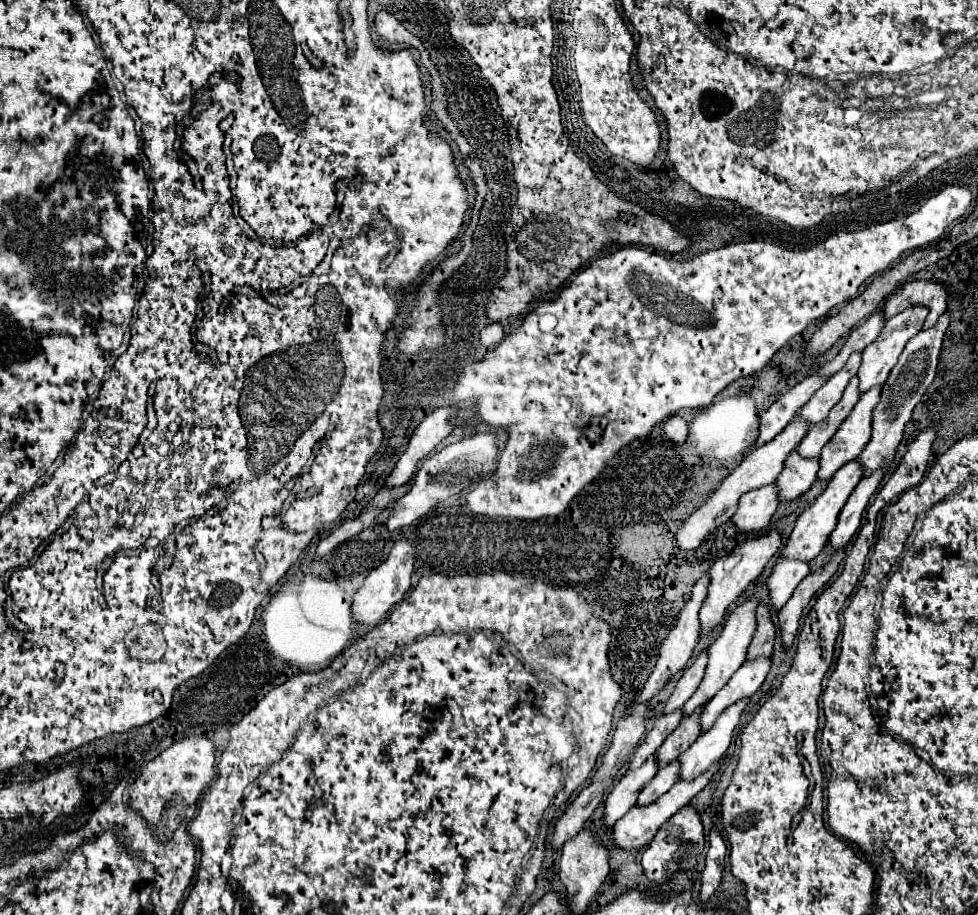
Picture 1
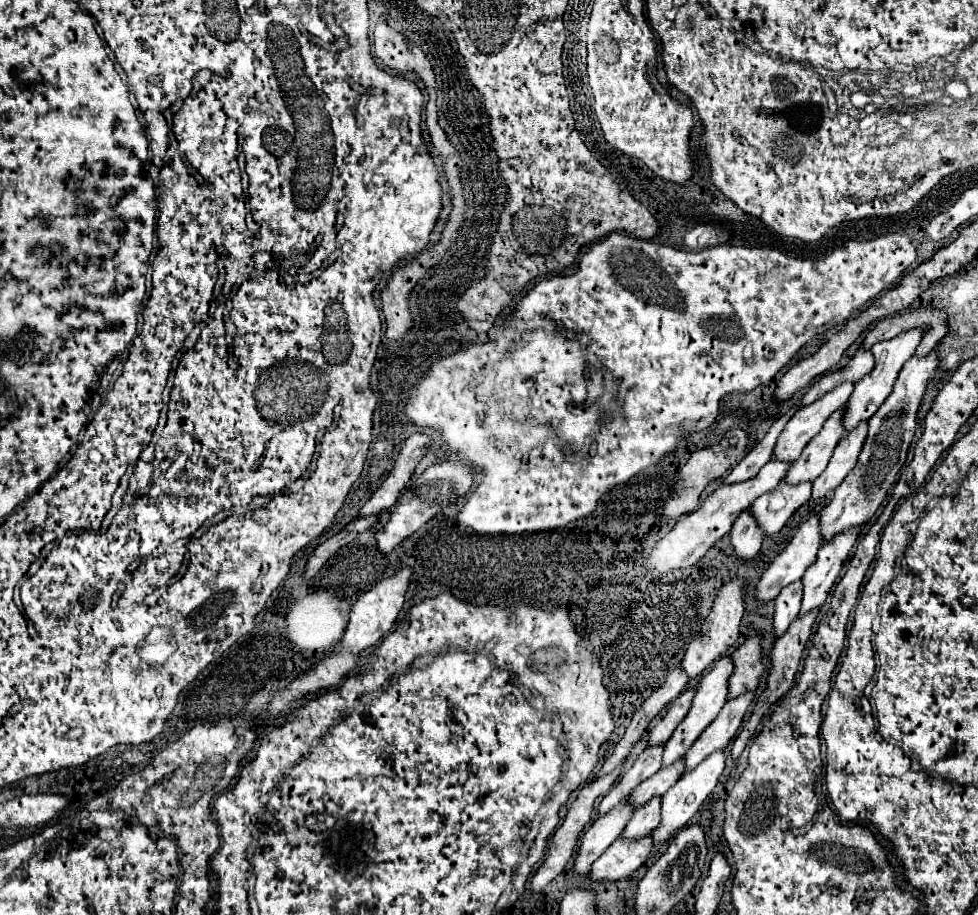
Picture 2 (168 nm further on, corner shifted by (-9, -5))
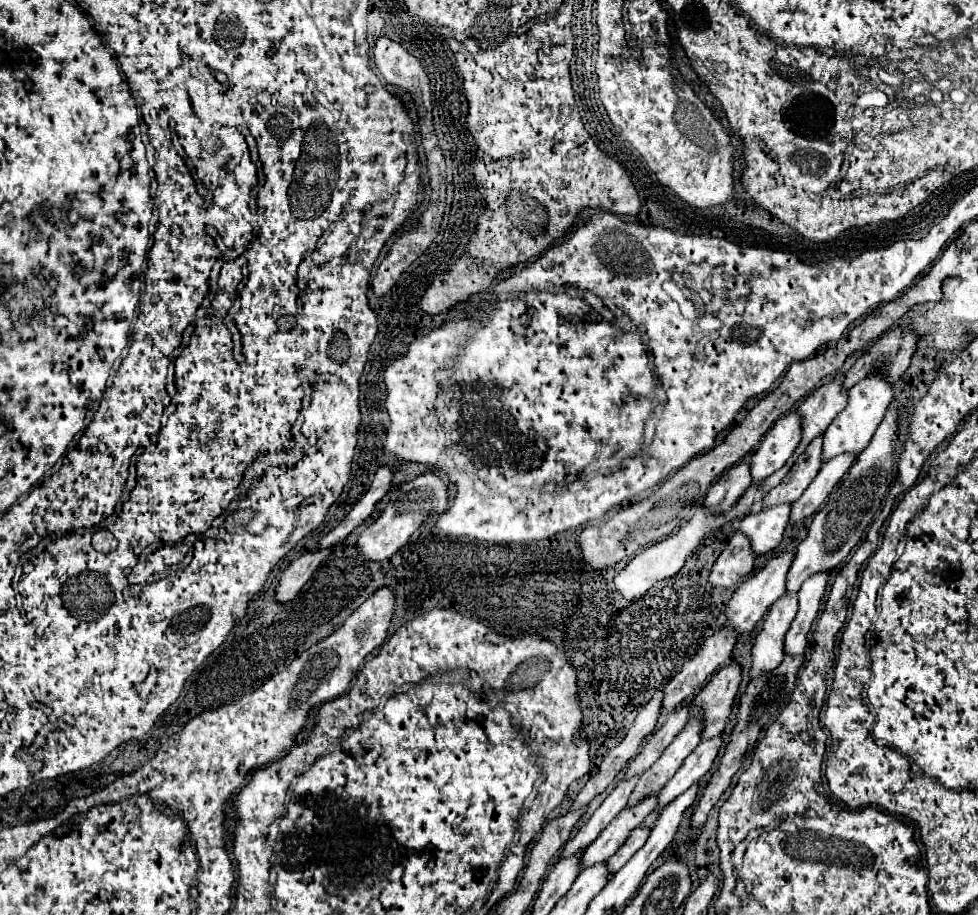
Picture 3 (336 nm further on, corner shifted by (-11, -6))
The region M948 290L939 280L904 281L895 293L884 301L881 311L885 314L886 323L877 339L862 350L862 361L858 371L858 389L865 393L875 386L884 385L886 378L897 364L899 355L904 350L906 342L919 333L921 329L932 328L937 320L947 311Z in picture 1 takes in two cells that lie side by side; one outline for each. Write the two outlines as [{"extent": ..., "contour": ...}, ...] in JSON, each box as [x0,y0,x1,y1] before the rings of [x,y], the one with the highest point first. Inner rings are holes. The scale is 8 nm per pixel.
[{"extent":[881,280,948,329],"contour":[[[911,280],[904,281],[895,293],[884,301],[881,311],[886,320],[901,313],[909,306],[927,306],[929,312],[924,322],[924,329],[932,328],[937,320],[947,311],[948,290],[939,280]]]},{"extent":[858,306,928,393],"contour":[[[909,306],[901,313],[886,320],[885,326],[879,332],[877,339],[862,350],[862,361],[858,371],[858,389],[862,393],[886,383],[886,378],[888,378],[890,370],[893,370],[893,367],[897,364],[899,355],[904,350],[906,342],[919,333],[921,329],[924,329],[924,322],[928,312],[927,306]]]}]

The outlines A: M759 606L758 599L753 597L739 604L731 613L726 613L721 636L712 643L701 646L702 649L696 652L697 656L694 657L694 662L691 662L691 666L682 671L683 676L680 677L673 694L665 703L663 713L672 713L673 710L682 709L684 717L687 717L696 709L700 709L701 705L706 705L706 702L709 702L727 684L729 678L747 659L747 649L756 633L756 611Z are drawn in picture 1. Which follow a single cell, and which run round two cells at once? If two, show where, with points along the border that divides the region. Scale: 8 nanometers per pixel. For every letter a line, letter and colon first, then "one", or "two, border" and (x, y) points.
A: two, border (707, 645), (707, 662), (704, 676), (694, 692), (682, 705), (682, 708)

